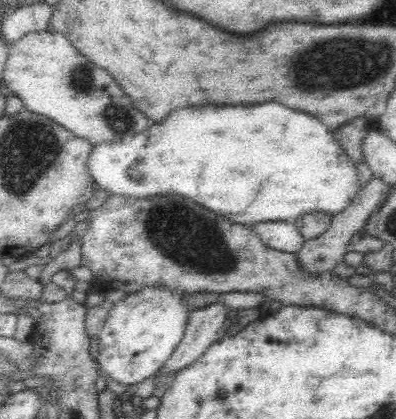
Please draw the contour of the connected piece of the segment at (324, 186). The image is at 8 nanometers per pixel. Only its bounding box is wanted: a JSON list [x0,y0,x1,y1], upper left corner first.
[87,103,357,225]

